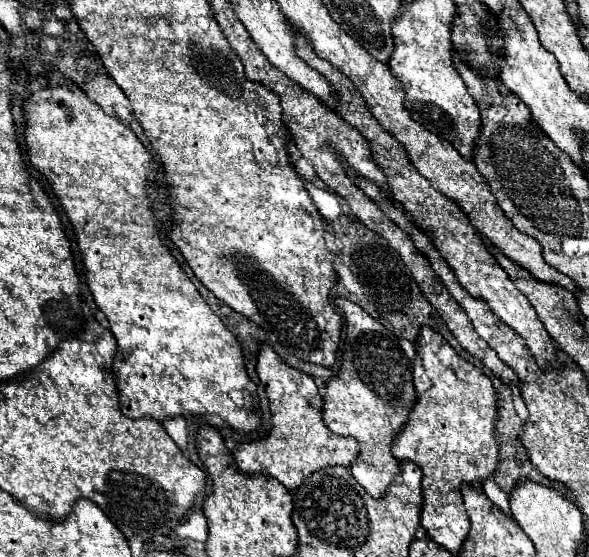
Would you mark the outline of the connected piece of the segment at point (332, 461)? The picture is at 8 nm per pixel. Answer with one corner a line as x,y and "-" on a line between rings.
262,344
256,360
256,374
264,386
272,412
272,428
266,438
242,442
234,448
234,460
246,474
264,474
280,480
288,490
298,488
316,468
350,466
358,456
358,442
350,436
334,434
322,420
322,394
312,376
288,366
268,346

